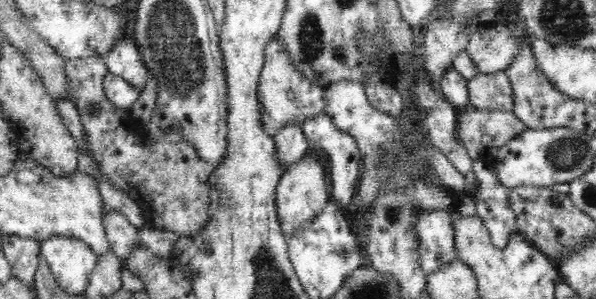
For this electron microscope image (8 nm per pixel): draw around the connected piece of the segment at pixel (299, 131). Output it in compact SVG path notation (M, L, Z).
M296 125L280 129L280 132L274 136L274 142L276 142L275 156L286 169L308 154L309 146L304 136L303 126Z

